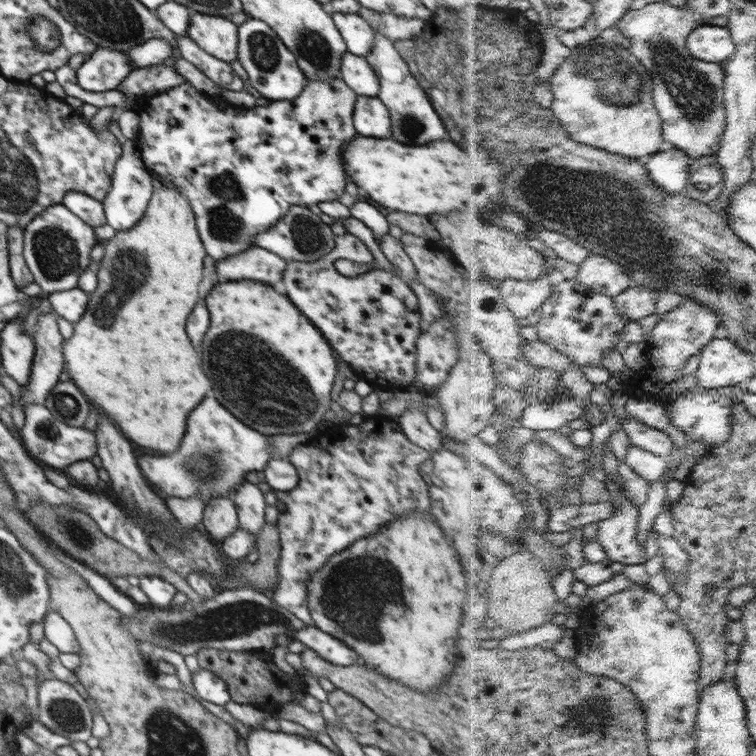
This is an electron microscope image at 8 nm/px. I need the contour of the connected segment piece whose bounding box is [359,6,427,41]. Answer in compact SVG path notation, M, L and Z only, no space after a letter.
M365 6L360 7L359 15L372 28L376 27L380 33L386 35L391 41L410 40L413 36L419 37L427 24L423 19L406 18L404 15L392 13L380 13Z

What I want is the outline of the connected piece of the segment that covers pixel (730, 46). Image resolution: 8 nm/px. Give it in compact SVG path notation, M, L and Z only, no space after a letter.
M700 25L690 35L688 48L694 56L708 63L731 61L738 52L737 44L730 28L716 25Z

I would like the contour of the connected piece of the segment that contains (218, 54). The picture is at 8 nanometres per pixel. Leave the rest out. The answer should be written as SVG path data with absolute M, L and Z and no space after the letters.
M191 11L187 36L204 52L224 62L238 60L238 26L229 18Z

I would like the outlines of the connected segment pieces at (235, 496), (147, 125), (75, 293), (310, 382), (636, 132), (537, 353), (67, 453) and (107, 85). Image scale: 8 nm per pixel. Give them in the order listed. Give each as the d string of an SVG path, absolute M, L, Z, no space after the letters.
M242 481L236 491L232 491L231 497L236 507L239 526L248 533L257 535L265 523L264 510L267 504L264 493L257 484Z
M341 79L329 80L329 82L321 82L320 80L308 81L308 85L302 90L301 94L292 101L272 101L268 105L254 106L254 108L239 107L238 104L224 102L217 96L206 95L206 92L198 91L194 86L188 84L180 84L173 88L152 95L152 98L146 100L146 110L144 106L140 108L139 134L134 142L139 152L142 162L145 164L153 176L166 178L170 180L180 192L182 196L186 196L187 204L191 207L195 215L196 228L202 240L204 248L215 261L230 257L246 248L250 248L254 244L254 237L260 232L264 232L274 226L282 216L291 207L300 206L308 207L310 205L318 205L320 202L338 200L345 193L346 184L349 181L348 174L344 172L344 162L342 162L343 147L352 138L358 136L353 124L353 109L357 95L352 91Z
M78 286L47 295L47 299L58 315L72 324L80 320L80 317L86 313L86 305L88 305L90 297L88 292Z
M222 282L214 286L208 296L206 296L206 308L210 314L210 328L206 332L206 338L202 342L202 370L206 376L210 376L216 400L232 412L238 420L242 420L246 426L265 435L272 434L302 434L317 429L320 420L324 419L324 414L330 409L332 398L332 386L338 370L338 361L335 351L330 347L326 337L314 326L314 323L302 314L302 311L285 294L278 294L272 290L272 286L260 284L260 282Z
M602 37L592 38L572 49L572 54L554 72L552 84L555 102L552 108L555 116L562 120L566 130L578 143L598 146L632 158L642 158L646 160L644 164L648 165L652 156L668 146L665 121L654 102L654 80L655 76L632 52L631 47L624 48L622 44L606 41Z
M540 338L530 342L526 340L524 342L524 353L533 366L552 368L560 374L564 374L574 363L568 354L560 352L554 345L548 344Z
M30 404L30 406L26 406L24 411L24 426L17 435L29 456L32 456L43 466L48 466L54 470L65 468L78 460L91 460L94 455L98 455L96 432L89 431L83 426L76 428L64 424L58 417L54 417L45 405Z
M98 47L89 55L76 73L76 83L88 92L115 90L132 72L126 52Z

